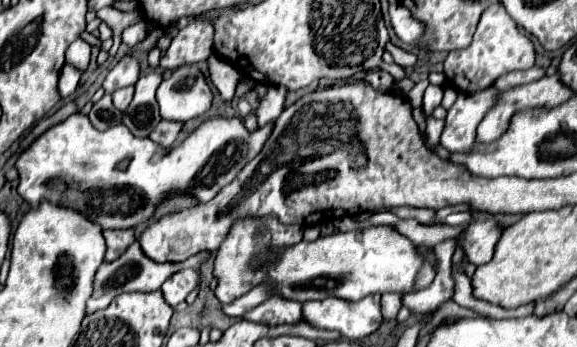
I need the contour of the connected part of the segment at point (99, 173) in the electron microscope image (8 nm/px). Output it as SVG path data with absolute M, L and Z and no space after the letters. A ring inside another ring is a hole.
M72 114L64 122L48 128L44 134L40 134L24 152L20 152L16 160L16 170L20 174L20 184L18 184L18 194L30 204L36 206L42 198L62 204L68 208L76 208L84 212L90 220L100 224L104 230L108 228L134 228L142 222L146 222L158 202L170 194L170 192L190 192L194 194L200 202L212 200L226 184L234 180L234 176L244 168L246 162L250 162L264 146L272 130L272 124L248 132L242 124L240 118L210 118L206 120L198 130L188 134L188 138L174 150L164 150L162 146L154 144L150 138L136 138L128 132L126 126L118 124L112 126L104 132L96 130L92 126L88 116L84 114ZM122 160L130 160L126 170L118 170L116 166Z

